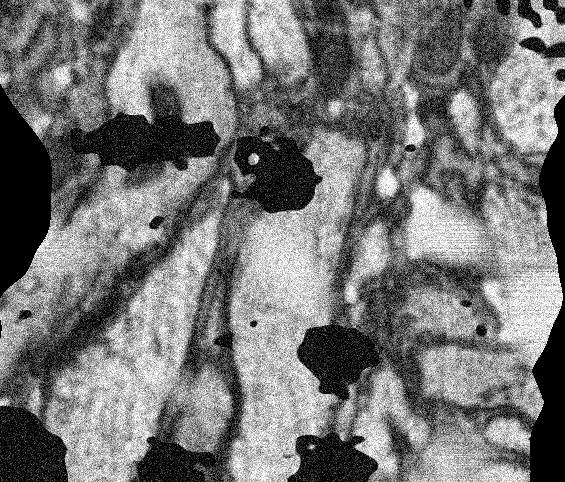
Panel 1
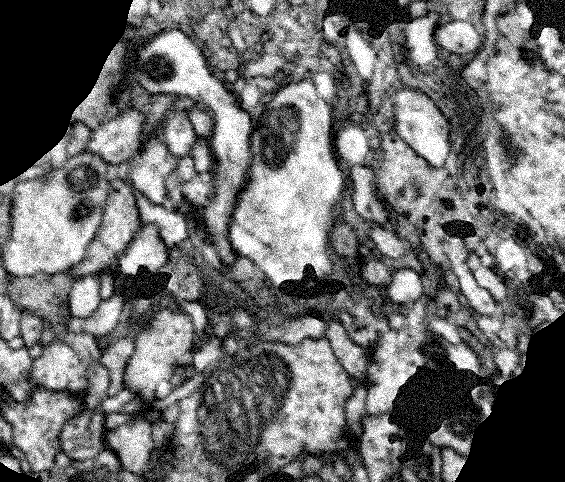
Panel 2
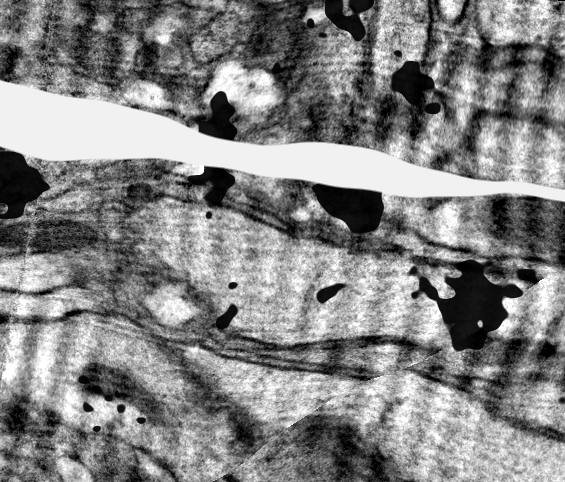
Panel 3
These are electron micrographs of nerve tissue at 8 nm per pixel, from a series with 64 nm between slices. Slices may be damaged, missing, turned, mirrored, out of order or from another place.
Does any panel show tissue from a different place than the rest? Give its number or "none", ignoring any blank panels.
2

